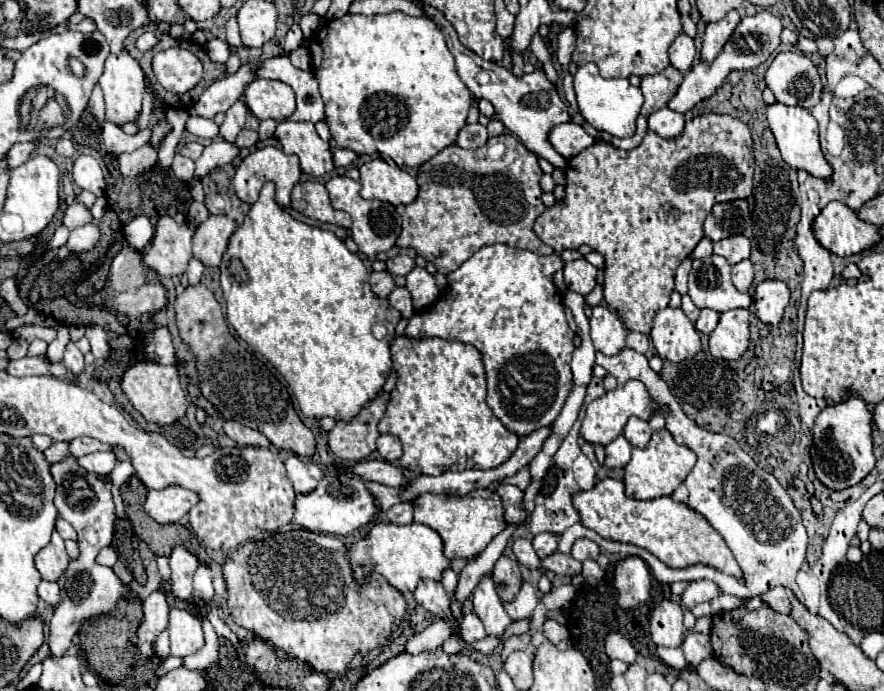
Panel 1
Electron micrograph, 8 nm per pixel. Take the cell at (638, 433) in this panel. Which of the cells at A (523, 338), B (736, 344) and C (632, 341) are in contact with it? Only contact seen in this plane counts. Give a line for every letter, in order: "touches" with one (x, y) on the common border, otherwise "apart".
A: apart
B: apart
C: apart

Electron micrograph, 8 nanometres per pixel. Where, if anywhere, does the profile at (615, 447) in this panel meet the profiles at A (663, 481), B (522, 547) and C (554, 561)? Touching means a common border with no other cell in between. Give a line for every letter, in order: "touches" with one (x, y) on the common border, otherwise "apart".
A: touches (630, 458)
B: apart
C: apart

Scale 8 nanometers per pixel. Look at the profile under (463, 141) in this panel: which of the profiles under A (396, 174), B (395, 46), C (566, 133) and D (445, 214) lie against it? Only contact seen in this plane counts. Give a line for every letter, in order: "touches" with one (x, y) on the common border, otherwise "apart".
A: apart
B: touches (457, 133)
C: apart
D: touches (470, 148)

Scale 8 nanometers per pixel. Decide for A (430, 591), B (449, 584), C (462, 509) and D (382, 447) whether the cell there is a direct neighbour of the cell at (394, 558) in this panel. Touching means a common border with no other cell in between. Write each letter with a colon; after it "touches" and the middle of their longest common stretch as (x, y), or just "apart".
A: touches (425, 578)
B: touches (442, 572)
C: touches (439, 537)
D: apart

